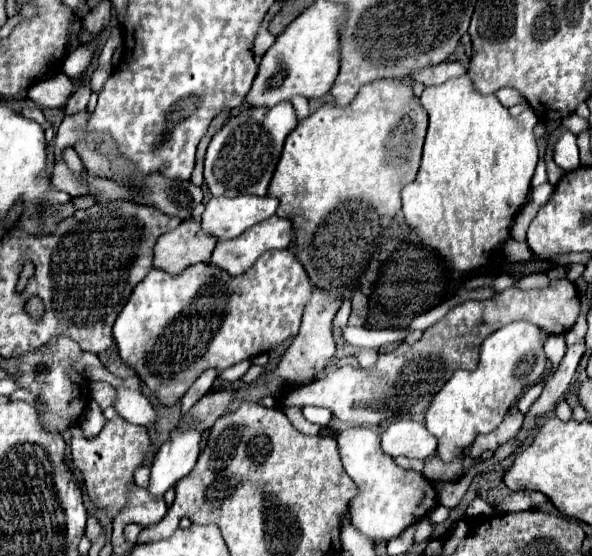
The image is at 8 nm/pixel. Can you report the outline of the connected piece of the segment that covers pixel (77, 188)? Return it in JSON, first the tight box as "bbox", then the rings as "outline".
{"bbox":[52,162,88,196],"outline":[[[56,162],[54,172],[52,172],[52,186],[56,190],[68,192],[70,196],[82,196],[88,192],[88,188],[82,182],[78,182],[78,178],[66,168],[64,162]]]}

